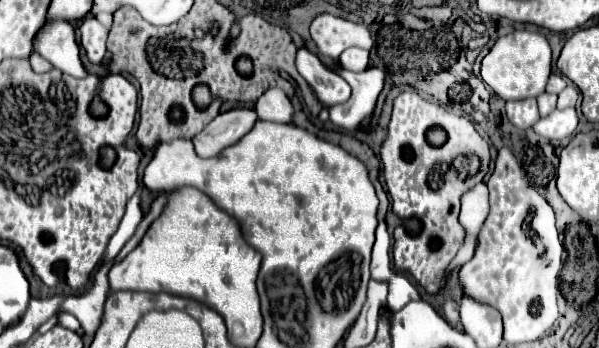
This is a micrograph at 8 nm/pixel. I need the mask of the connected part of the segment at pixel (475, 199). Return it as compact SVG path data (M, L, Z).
M478 182L476 186L472 186L468 192L462 194L462 208L460 208L460 224L464 226L464 232L466 232L466 238L464 238L464 244L458 252L458 256L454 258L448 272L458 266L464 264L472 258L474 254L474 248L476 248L476 242L478 242L478 234L480 234L480 228L484 226L484 220L488 216L488 188L484 182Z

